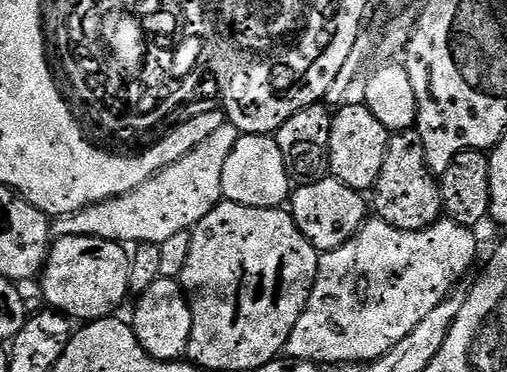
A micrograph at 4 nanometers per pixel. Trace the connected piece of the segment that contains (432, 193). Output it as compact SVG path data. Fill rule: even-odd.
M419 130L398 131L389 138L386 161L382 161L380 180L374 188L375 195L375 214L400 230L426 230L442 219L444 202L440 196L440 185L428 167Z

